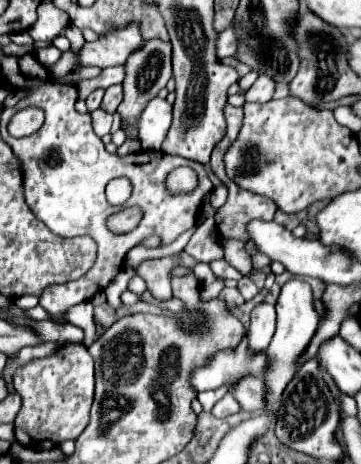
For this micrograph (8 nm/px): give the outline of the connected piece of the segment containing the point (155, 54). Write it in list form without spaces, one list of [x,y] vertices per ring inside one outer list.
[[[148,40],[142,50],[132,52],[130,58],[126,60],[126,78],[124,78],[124,100],[118,106],[118,114],[124,124],[124,134],[130,136],[132,140],[138,140],[136,136],[136,122],[144,110],[144,106],[166,86],[166,82],[172,78],[172,64],[170,64],[170,54],[172,46],[170,42],[162,40]]]

